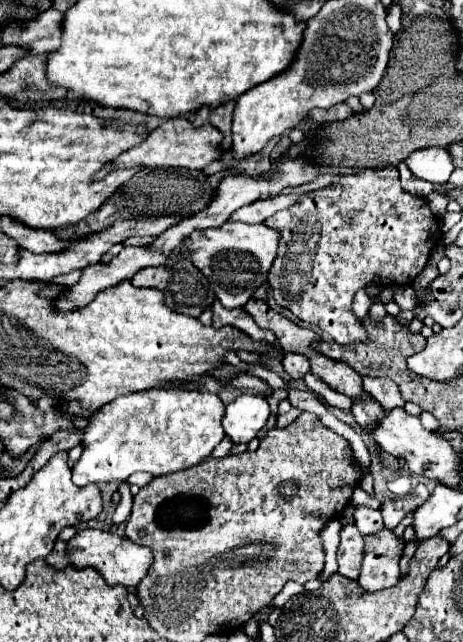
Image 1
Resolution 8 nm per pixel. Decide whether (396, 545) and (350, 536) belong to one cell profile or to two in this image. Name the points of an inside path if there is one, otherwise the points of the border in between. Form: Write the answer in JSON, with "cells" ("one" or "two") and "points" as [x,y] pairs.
{"cells":"two","points":[[358,580],[364,552],[363,535]]}

